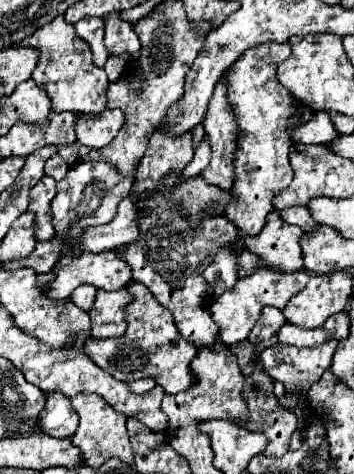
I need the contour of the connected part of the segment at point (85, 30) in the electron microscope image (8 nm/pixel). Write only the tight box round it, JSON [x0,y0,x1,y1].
[74,17,109,67]

